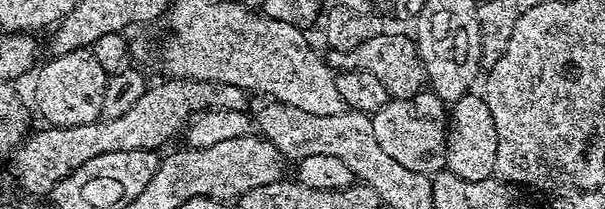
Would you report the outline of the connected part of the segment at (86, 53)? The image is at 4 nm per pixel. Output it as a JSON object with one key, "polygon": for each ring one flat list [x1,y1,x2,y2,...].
{"polygon":[[80,49,67,55,49,57,46,62,45,66,42,64,36,70,37,78,33,81,33,101,37,104,42,119,45,120,42,122,49,127,83,127,83,123,95,123,101,117,103,91,107,87,110,74,103,71,103,66,95,60,93,52,89,49]]}

